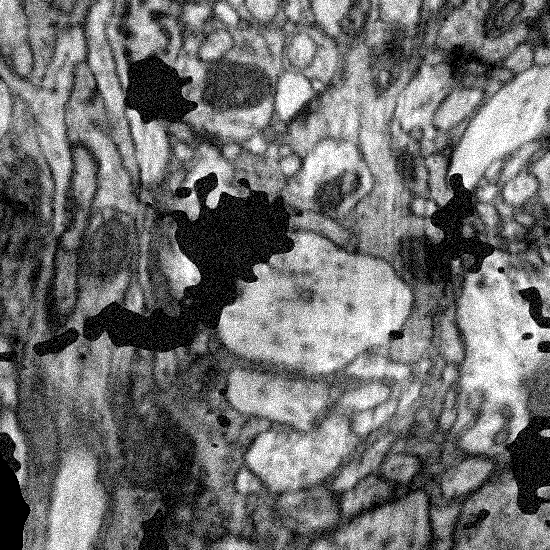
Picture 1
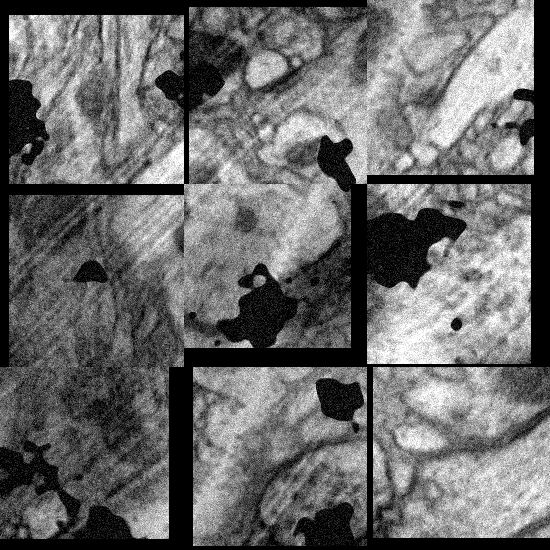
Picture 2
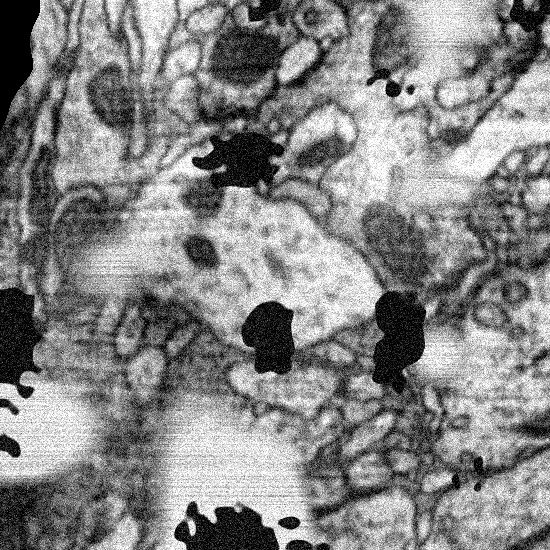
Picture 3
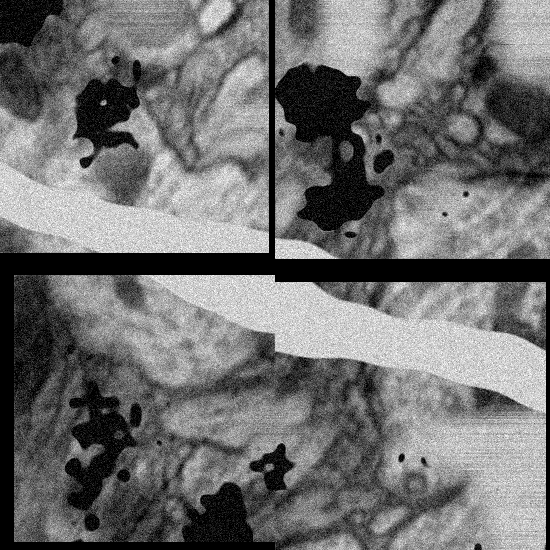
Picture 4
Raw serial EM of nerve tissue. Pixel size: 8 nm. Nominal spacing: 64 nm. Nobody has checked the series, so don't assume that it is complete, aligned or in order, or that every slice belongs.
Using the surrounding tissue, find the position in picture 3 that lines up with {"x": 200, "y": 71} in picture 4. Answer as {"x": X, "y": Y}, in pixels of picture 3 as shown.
{"x": 275, "y": 116}

